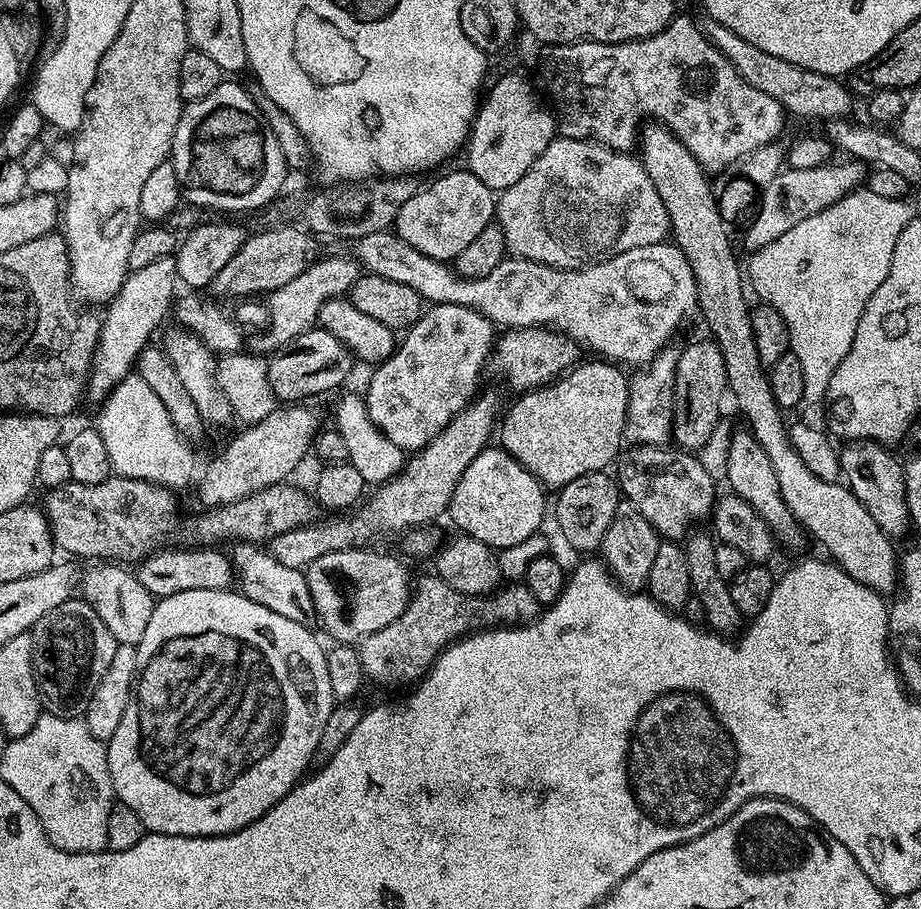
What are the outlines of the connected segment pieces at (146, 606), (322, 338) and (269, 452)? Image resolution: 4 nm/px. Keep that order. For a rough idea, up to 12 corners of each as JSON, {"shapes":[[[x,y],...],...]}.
{"shapes":[[[100,562],[79,595],[117,644],[140,644],[156,600],[135,571]],[[319,326],[268,360],[280,402],[308,402],[351,374],[347,346]],[[308,406],[241,427],[195,485],[200,508],[288,476],[318,435]]]}

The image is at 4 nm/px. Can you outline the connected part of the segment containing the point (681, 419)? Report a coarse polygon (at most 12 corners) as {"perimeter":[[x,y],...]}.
{"perimeter":[[710,338],[682,348],[673,441],[694,452],[721,421],[728,375]]}

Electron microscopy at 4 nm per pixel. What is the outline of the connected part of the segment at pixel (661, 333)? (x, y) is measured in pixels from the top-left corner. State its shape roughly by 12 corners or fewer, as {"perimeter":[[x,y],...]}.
{"perimeter":[[392,230],[365,273],[493,325],[649,364],[698,308],[675,242],[585,268],[506,258],[482,278]]}

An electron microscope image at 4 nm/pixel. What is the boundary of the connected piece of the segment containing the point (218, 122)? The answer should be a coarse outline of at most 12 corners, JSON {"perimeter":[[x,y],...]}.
{"perimeter":[[243,83],[187,101],[170,163],[200,210],[248,212],[290,172]]}

